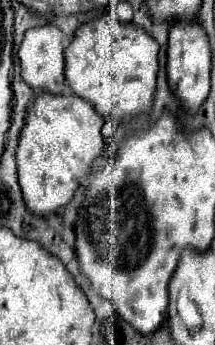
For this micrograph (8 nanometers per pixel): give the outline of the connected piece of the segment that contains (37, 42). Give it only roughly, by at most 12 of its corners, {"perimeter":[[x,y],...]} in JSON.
{"perimeter":[[28,29],[18,51],[22,79],[62,93],[64,33]]}

